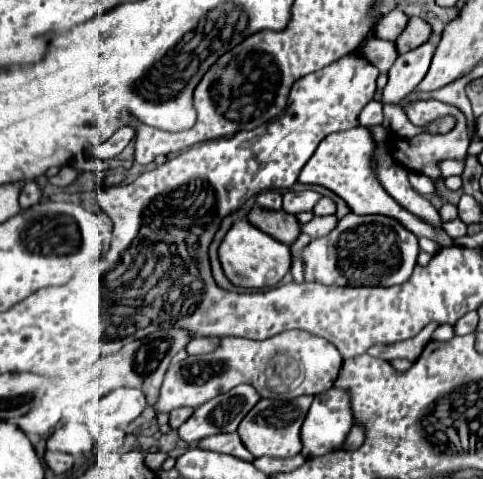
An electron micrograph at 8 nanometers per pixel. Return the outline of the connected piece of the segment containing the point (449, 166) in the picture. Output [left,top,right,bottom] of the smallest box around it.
[438,160,464,178]

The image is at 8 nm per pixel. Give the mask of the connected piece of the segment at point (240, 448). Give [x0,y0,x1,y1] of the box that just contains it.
[198,434,254,462]

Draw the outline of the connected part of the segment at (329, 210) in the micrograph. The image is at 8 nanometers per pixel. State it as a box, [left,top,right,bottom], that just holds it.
[314,198,336,216]

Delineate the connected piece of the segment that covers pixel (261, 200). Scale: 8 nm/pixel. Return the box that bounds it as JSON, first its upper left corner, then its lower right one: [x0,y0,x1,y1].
[256,190,282,208]

